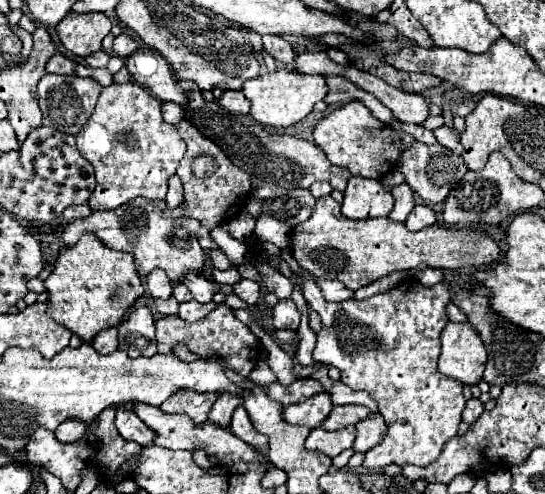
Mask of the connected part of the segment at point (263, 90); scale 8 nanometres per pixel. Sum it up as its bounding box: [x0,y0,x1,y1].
[242,70,328,128]

